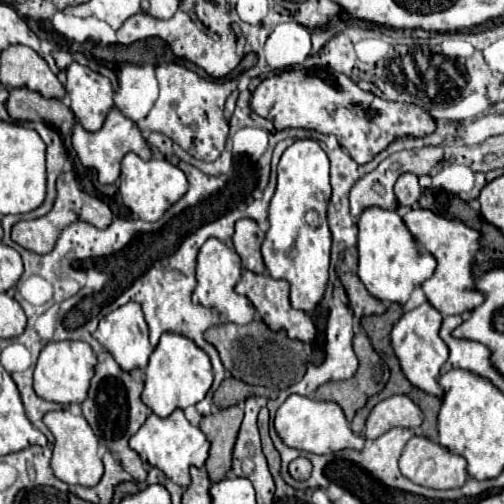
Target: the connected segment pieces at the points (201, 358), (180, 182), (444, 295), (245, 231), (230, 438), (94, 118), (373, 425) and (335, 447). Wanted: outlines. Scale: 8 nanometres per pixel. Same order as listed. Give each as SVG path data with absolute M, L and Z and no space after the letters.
M169 332L161 336L157 348L149 358L145 374L147 380L145 380L145 390L141 394L141 400L145 406L153 410L153 414L161 418L169 416L177 408L187 408L191 404L201 402L213 382L209 356L201 348L197 348L189 338L179 334L169 334Z
M135 152L125 154L121 160L121 176L119 176L119 194L123 204L130 209L132 216L141 218L145 222L159 220L165 210L175 204L187 192L187 178L185 174L163 158L141 160Z
M411 210L403 216L405 226L409 228L411 236L415 238L417 246L425 252L429 252L437 260L437 268L429 280L421 284L425 298L431 306L435 306L443 316L453 316L453 314L465 314L477 308L483 302L483 294L473 290L473 278L471 278L471 264L473 256L479 250L479 232L473 228L467 228L459 220L447 220L431 210Z
M239 220L235 224L235 234L233 234L233 246L235 252L241 256L241 264L243 268L263 274L265 272L265 264L261 258L261 244L263 244L265 232L261 232L261 228L257 226L255 220Z
M229 406L225 410L217 410L215 414L201 418L199 428L211 442L211 450L209 450L205 468L207 468L213 484L225 480L231 470L233 446L235 446L235 438L237 438L241 420L243 420L241 406Z
M73 62L65 70L65 74L69 108L73 110L77 122L81 122L85 130L97 132L103 126L107 112L113 108L111 82L105 76L77 62Z
M391 396L371 410L363 436L367 440L375 440L391 428L417 430L421 420L421 410L407 396Z
M291 394L275 414L275 430L289 448L305 450L309 454L333 454L339 450L361 450L365 444L363 436L351 432L343 410L335 402L319 402L315 398L305 398Z

